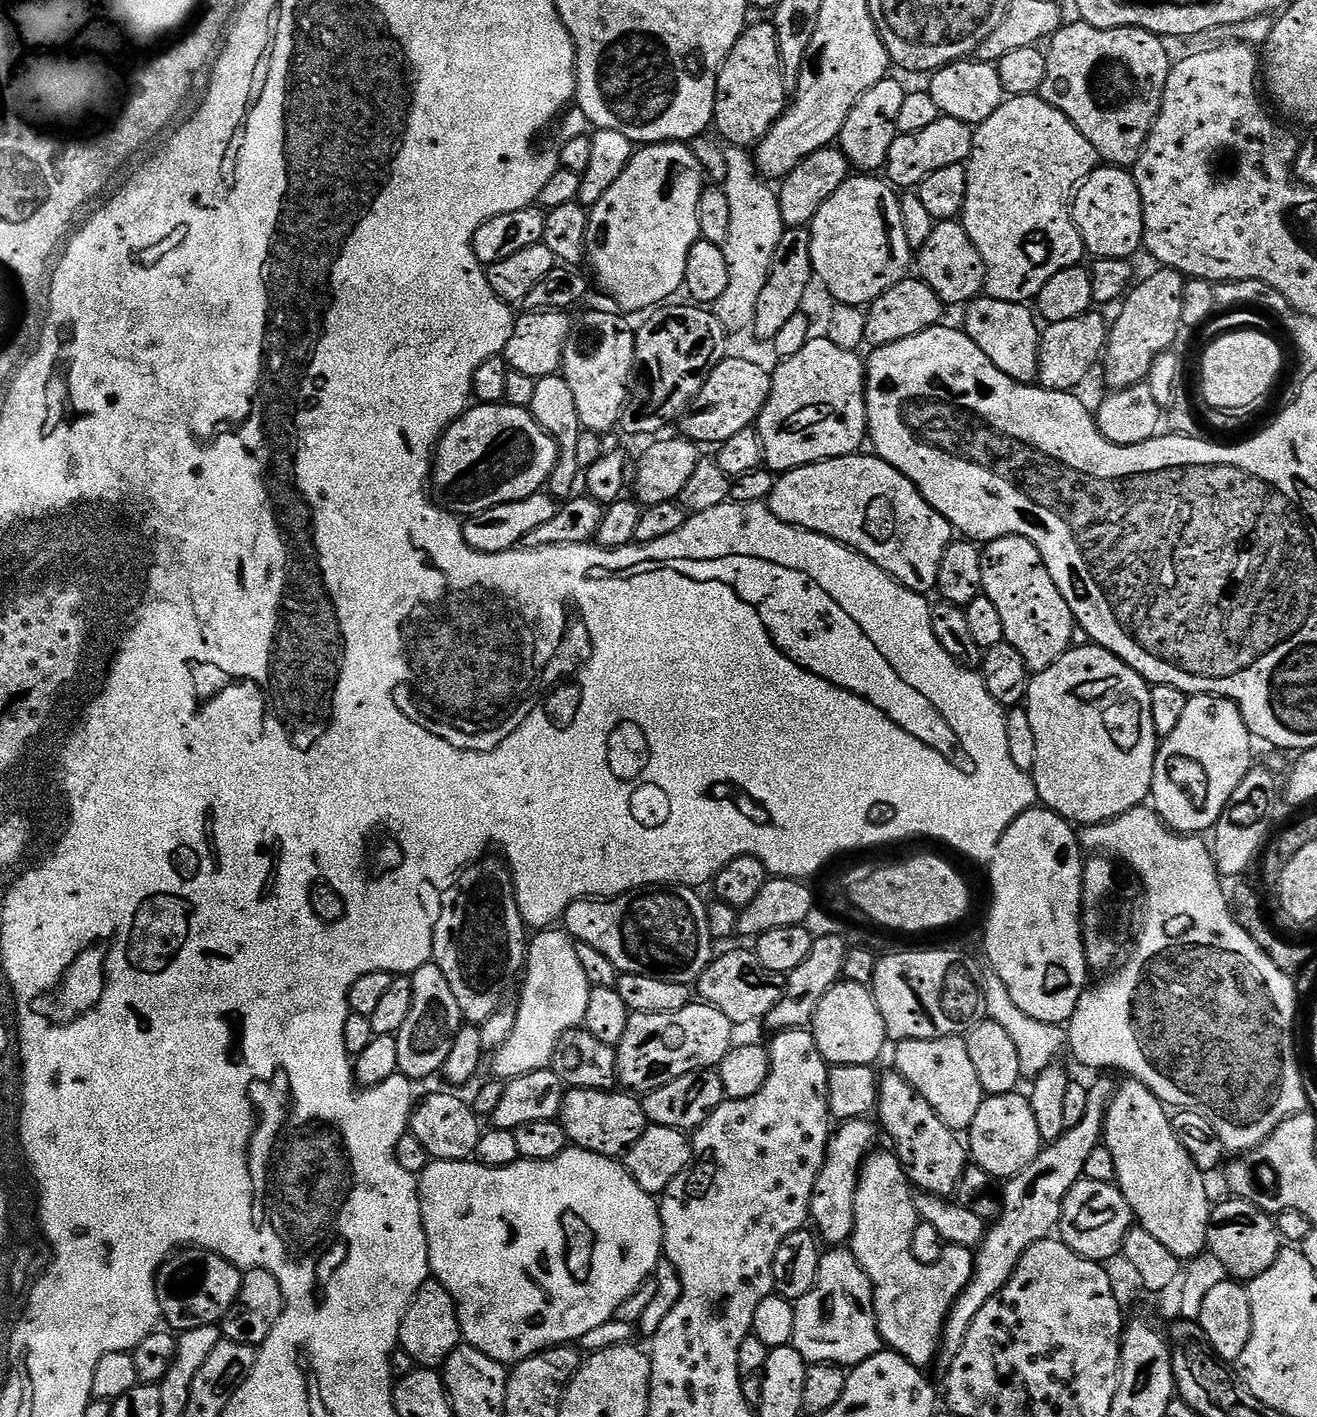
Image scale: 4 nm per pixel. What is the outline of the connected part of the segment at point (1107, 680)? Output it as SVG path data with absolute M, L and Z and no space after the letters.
M1093 643L1086 645L1084 648L1071 647L1062 658L1058 658L1058 662L1054 662L1046 670L1035 673L1029 679L1028 691L1030 695L1027 697L1026 707L1030 718L1030 727L1034 730L1034 739L1036 739L1038 749L1038 758L1034 761L1030 775L1032 781L1036 784L1039 803L1043 807L1047 808L1049 812L1058 813L1060 817L1073 825L1087 826L1090 824L1104 824L1108 820L1118 818L1130 810L1141 807L1151 797L1158 737L1154 730L1154 718L1150 714L1150 685L1130 665L1124 664L1114 653L1107 652L1104 648Z

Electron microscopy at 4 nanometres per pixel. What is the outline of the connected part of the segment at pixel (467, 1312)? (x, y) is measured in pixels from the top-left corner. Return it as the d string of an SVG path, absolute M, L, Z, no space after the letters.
M569 1146L564 1149L562 1154L558 1154L552 1160L522 1160L506 1166L505 1168L488 1168L486 1165L472 1160L432 1160L427 1163L425 1168L418 1175L418 1183L420 1185L420 1209L422 1210L422 1222L426 1230L426 1242L428 1243L428 1266L431 1275L441 1284L450 1294L450 1298L454 1298L456 1303L456 1313L460 1319L460 1334L463 1343L469 1344L471 1348L482 1350L482 1354L486 1354L490 1358L494 1358L498 1363L505 1366L515 1366L521 1364L524 1360L538 1355L539 1352L549 1348L558 1348L561 1346L572 1346L580 1341L584 1335L589 1334L590 1330L595 1330L598 1326L610 1321L617 1315L616 1311L639 1290L644 1284L644 1279L651 1277L656 1271L656 1265L662 1259L664 1250L664 1235L662 1234L662 1222L660 1221L660 1206L654 1199L653 1193L642 1190L642 1186L638 1186L638 1182L634 1182L634 1178L624 1167L619 1159L603 1156L602 1154L594 1154L587 1152L575 1146Z

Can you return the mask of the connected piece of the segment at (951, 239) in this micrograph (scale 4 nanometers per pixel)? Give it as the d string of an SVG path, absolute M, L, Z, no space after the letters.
M941 220L937 223L930 238L926 238L924 245L918 249L914 264L920 267L919 279L925 280L930 290L934 290L934 294L938 294L945 305L967 305L985 291L982 254L978 254L963 223L956 220Z

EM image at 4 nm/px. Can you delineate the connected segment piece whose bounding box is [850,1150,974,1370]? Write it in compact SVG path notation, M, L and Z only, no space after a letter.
M887 1151L869 1152L867 1160L860 1165L850 1251L872 1283L876 1331L881 1341L891 1351L924 1370L931 1360L937 1359L948 1312L970 1282L974 1252L948 1244L944 1253L931 1263L914 1258L914 1230L921 1223L912 1201L914 1188L895 1151Z

